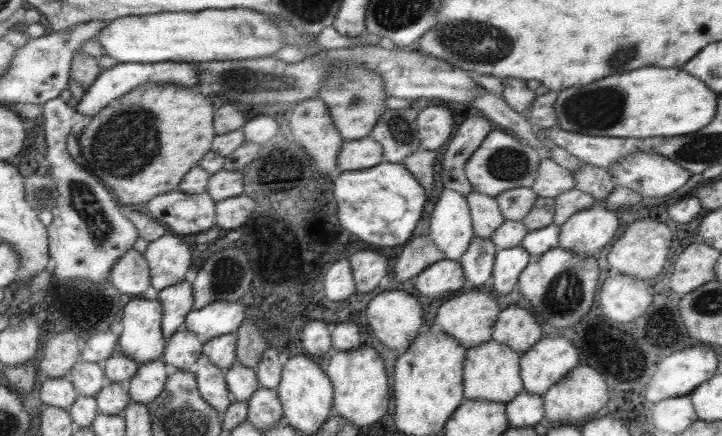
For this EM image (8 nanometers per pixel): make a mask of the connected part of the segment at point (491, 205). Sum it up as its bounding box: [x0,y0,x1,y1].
[465,188,506,240]

